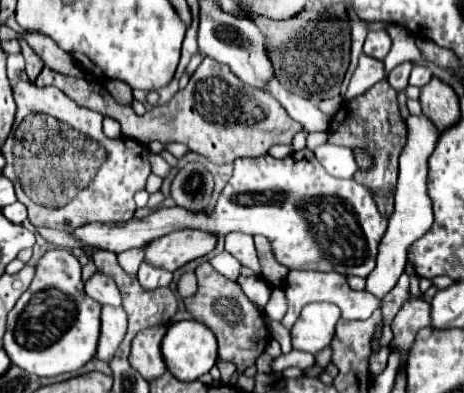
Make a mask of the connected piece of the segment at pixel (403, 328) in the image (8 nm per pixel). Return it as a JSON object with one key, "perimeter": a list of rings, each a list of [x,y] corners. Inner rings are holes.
{"perimeter":[[[410,295],[410,299],[406,299],[406,303],[402,305],[402,309],[398,311],[398,315],[390,325],[394,331],[394,341],[390,343],[390,347],[400,349],[402,365],[406,361],[408,349],[414,343],[416,331],[426,325],[430,325],[430,303],[424,297]]]}

